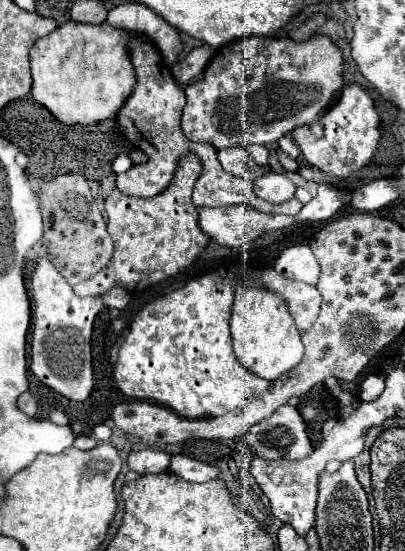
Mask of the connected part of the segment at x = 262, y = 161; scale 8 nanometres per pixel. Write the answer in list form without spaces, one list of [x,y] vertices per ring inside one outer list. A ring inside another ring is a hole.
[[[251,145],[251,147],[247,147],[247,151],[249,151],[249,153],[251,153],[251,157],[255,159],[255,163],[259,163],[259,165],[267,165],[267,157],[269,157],[267,147]]]

